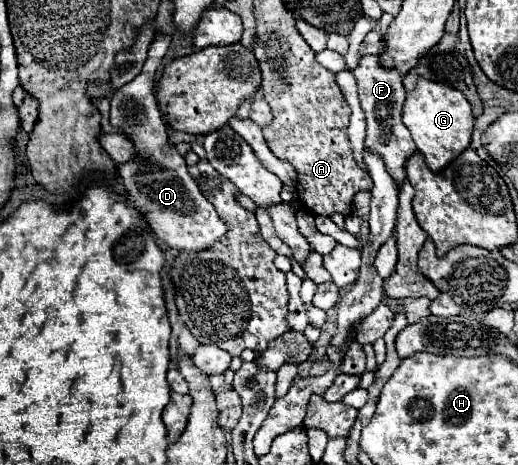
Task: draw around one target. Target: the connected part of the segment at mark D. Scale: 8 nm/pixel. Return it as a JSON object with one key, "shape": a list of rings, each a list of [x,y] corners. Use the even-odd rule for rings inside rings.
{"shape":[[[158,33],[148,51],[148,59],[142,67],[142,73],[112,95],[110,123],[112,127],[118,127],[134,143],[134,149],[138,153],[132,161],[122,163],[118,167],[122,183],[134,207],[146,217],[156,237],[164,241],[168,247],[180,251],[182,249],[194,251],[194,249],[210,247],[228,229],[224,221],[218,217],[216,209],[210,205],[210,201],[200,193],[198,181],[190,177],[184,157],[168,141],[168,125],[164,123],[164,117],[158,111],[154,99],[154,75],[160,67],[162,57],[170,47],[170,41],[172,37]]]}

